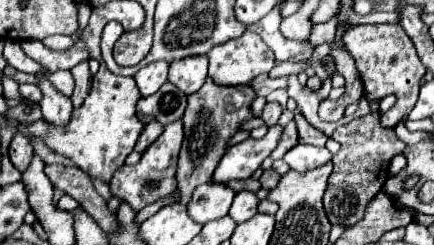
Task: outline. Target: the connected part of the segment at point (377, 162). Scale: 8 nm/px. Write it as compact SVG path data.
M372 111L364 117L352 119L346 125L340 125L334 133L332 139L340 141L340 151L332 157L334 171L328 179L328 189L324 193L324 209L328 215L328 221L332 225L344 225L352 227L356 225L370 199L382 189L384 181L388 179L388 163L394 155L402 153L406 149L406 143L402 143L394 129L384 129L380 127L380 113Z

